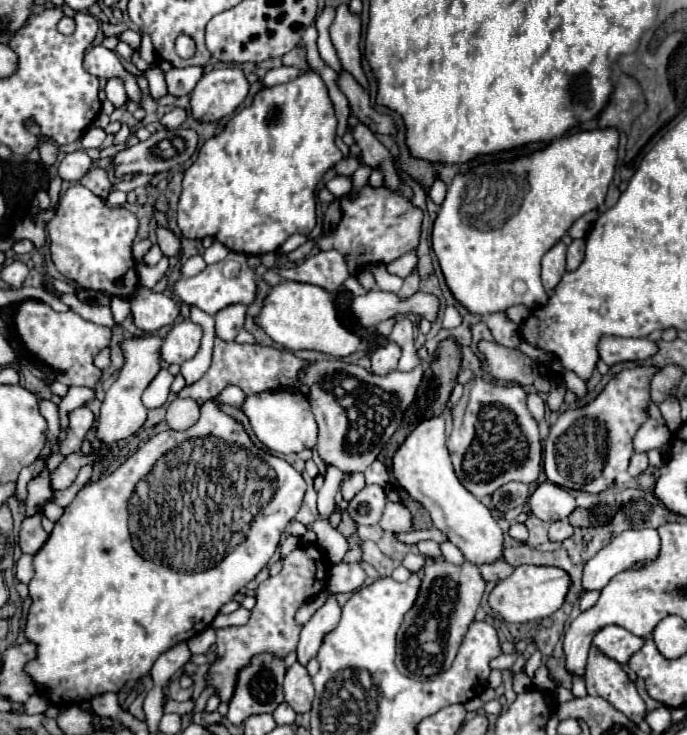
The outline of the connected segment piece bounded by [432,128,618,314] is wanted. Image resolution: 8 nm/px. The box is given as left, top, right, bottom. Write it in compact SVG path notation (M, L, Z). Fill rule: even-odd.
M608 128L578 132L530 156L520 156L512 162L480 164L466 174L458 174L446 192L446 204L440 206L432 230L432 248L452 296L470 314L504 312L512 304L526 304L530 310L542 306L548 292L540 282L540 260L582 214L604 204L608 184L614 176L616 156L618 132ZM514 280L526 284L524 294L512 290Z

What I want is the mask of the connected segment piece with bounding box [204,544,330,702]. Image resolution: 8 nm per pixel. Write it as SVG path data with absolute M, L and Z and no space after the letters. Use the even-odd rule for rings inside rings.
M310 544L306 548L296 548L290 552L290 556L286 556L282 560L282 564L284 566L278 576L264 580L256 588L256 606L252 608L248 624L240 626L240 628L216 630L218 658L216 658L216 662L210 664L208 672L204 674L204 682L206 682L206 688L212 690L212 694L220 698L220 702L232 700L240 670L244 670L256 654L268 652L276 658L286 658L292 650L296 650L300 626L296 624L294 616L308 598L312 598L314 594L318 594L326 588L330 562L318 546Z

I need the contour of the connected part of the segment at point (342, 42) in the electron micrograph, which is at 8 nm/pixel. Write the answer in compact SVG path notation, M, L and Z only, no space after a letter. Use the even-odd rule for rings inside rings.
M340 4L336 8L334 22L330 26L330 36L334 42L334 48L338 52L338 58L342 62L342 68L350 70L362 86L366 86L366 76L362 72L362 54L360 54L360 16L350 12L348 4Z

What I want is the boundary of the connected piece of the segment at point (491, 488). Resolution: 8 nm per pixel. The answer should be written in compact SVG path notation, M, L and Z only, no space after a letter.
M474 378L464 388L466 392L454 408L454 428L448 440L452 466L462 486L476 498L484 498L512 480L536 482L542 446L538 424L526 408L522 386L494 386L482 378Z

